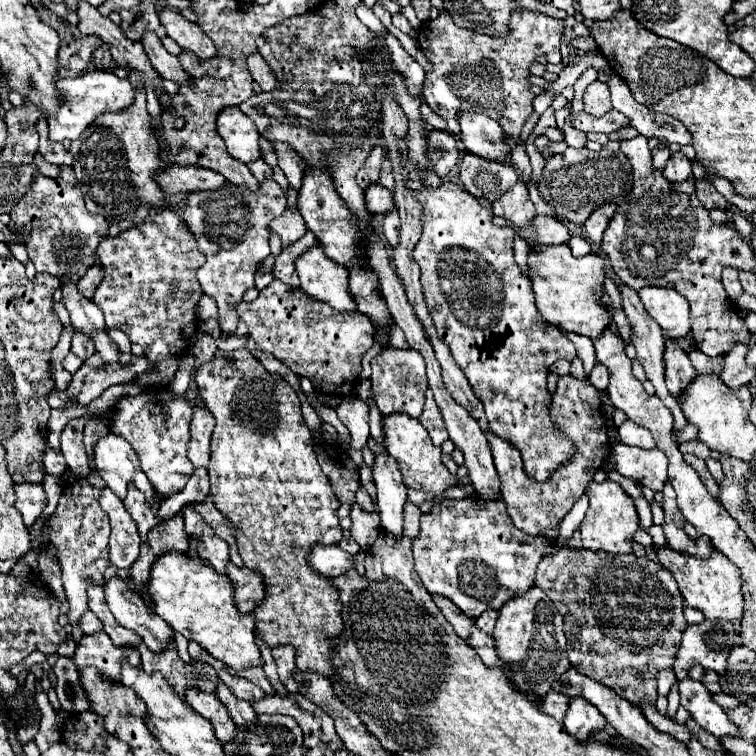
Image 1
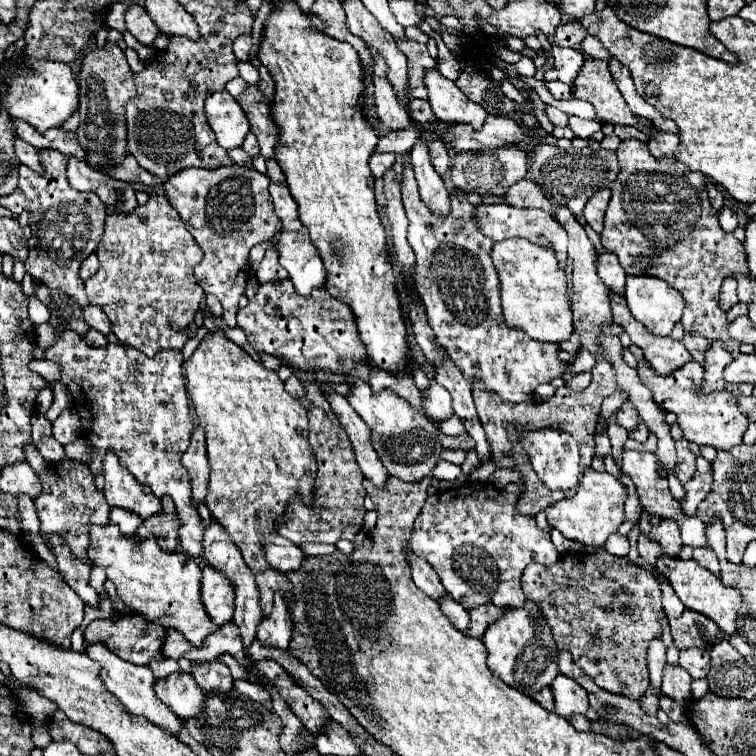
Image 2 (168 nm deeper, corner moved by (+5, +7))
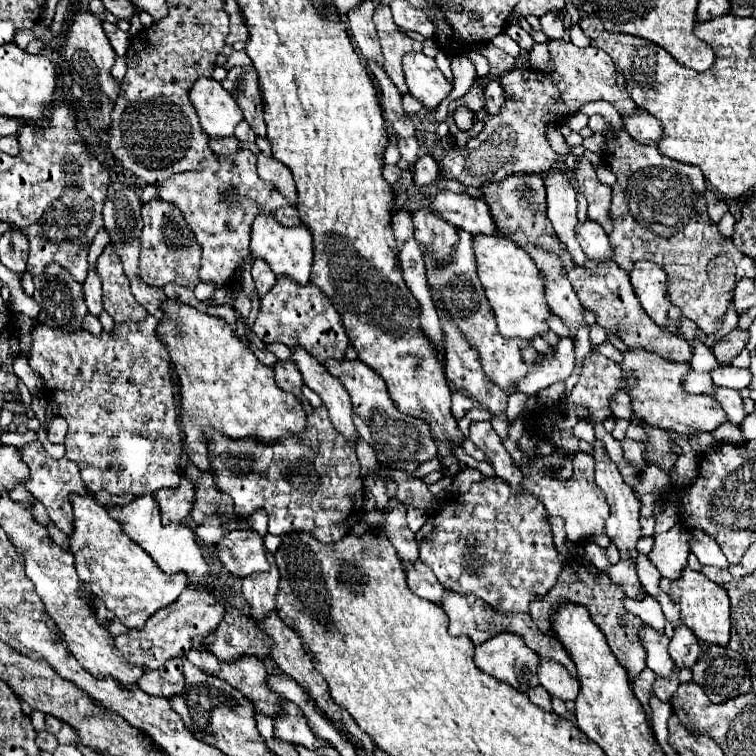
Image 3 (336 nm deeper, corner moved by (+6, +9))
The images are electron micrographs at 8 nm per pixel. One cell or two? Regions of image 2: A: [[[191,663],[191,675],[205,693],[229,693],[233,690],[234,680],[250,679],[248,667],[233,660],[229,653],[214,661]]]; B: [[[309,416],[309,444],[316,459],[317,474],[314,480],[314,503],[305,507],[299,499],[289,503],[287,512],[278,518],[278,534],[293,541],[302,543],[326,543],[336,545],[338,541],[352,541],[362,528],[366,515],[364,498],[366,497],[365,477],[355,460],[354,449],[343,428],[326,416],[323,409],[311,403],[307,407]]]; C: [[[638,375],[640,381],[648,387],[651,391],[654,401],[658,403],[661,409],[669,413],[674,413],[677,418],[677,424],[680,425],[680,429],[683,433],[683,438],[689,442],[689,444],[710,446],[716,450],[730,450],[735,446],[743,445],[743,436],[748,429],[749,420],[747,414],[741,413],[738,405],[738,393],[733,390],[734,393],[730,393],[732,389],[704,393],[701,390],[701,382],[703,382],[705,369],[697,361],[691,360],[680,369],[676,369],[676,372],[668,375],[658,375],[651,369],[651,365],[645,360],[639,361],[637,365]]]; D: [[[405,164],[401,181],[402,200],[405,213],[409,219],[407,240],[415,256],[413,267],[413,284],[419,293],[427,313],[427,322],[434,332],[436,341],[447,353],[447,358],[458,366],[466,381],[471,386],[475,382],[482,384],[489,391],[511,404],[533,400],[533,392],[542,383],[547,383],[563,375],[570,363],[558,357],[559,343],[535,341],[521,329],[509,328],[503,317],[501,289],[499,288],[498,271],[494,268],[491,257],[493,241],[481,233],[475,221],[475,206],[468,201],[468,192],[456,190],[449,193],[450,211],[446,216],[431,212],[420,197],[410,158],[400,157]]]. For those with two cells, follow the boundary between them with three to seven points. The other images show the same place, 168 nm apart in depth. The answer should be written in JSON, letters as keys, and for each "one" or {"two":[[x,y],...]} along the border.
{"A":{"two":[[214,660],[220,661],[229,670],[234,679]]},"B":"one","C":"one","D":"one"}

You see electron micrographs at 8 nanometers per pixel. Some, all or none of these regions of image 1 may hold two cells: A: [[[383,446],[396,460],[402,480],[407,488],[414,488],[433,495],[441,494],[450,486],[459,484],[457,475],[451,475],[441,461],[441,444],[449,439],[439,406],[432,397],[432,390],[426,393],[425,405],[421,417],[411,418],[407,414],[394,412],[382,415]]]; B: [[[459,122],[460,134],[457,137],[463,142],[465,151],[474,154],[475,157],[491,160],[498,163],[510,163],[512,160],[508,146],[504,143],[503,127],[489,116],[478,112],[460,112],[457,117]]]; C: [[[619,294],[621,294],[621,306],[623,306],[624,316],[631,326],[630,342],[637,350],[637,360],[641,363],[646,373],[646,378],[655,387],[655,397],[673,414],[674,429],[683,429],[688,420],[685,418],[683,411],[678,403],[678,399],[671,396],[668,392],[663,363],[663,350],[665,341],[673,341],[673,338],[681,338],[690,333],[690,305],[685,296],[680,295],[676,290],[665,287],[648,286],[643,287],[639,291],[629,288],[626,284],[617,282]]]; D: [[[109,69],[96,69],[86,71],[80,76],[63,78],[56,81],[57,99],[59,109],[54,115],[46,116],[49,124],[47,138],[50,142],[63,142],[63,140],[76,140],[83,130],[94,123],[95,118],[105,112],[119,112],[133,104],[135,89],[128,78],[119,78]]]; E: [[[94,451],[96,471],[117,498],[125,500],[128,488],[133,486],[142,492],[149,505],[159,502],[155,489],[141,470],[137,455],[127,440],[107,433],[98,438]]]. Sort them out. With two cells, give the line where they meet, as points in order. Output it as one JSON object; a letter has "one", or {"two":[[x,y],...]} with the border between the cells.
{"A":{"two":[[418,419],[427,431],[430,439],[439,446]]},"B":"one","C":{"two":[[637,291],[636,294],[644,310],[659,327],[660,332],[666,339]]},"D":"one","E":"one"}

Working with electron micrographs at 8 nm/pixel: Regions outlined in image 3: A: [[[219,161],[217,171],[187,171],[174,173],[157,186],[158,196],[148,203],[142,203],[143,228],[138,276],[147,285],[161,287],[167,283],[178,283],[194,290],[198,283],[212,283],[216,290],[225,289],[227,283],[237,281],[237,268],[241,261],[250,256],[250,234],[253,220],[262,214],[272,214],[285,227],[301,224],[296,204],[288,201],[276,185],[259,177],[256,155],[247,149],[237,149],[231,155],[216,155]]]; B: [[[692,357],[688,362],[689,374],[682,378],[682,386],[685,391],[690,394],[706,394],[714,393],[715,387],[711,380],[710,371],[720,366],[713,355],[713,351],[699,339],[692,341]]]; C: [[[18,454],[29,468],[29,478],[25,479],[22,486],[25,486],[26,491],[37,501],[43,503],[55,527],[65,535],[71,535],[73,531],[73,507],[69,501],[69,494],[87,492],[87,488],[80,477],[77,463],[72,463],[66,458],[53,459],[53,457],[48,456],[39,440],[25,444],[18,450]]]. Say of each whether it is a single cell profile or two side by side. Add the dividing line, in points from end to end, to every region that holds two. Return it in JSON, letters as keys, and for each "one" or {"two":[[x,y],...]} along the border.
{"A":{"two":[[157,196],[172,202],[181,211],[200,246],[198,277],[201,281]]},"B":"one","C":"one"}

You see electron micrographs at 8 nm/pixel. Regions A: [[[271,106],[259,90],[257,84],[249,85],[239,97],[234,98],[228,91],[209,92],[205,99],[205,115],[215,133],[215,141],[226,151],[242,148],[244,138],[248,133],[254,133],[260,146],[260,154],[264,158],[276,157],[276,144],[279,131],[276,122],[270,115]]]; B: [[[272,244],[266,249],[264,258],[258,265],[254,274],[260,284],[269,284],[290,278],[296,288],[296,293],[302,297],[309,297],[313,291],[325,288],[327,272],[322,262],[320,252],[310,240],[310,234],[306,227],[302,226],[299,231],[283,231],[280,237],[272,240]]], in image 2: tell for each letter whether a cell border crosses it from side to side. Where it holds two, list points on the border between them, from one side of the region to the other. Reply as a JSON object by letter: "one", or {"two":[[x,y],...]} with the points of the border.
{"A":{"two":[[236,99],[245,114],[251,131]]},"B":{"two":[[272,243],[278,252],[278,263],[289,277]]}}

